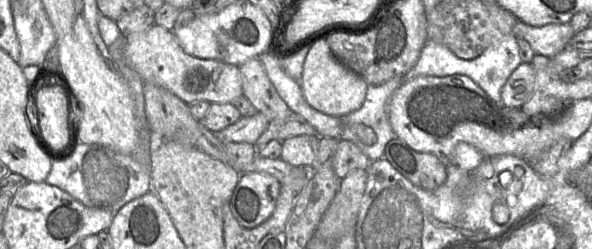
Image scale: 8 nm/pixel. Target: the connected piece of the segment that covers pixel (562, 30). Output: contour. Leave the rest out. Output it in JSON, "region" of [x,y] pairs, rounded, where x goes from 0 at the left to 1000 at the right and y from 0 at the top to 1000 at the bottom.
{"region":[[[875,76],[867,112],[875,157],[885,157],[905,217],[926,233],[948,209],[971,137],[961,100],[897,104]]]}

